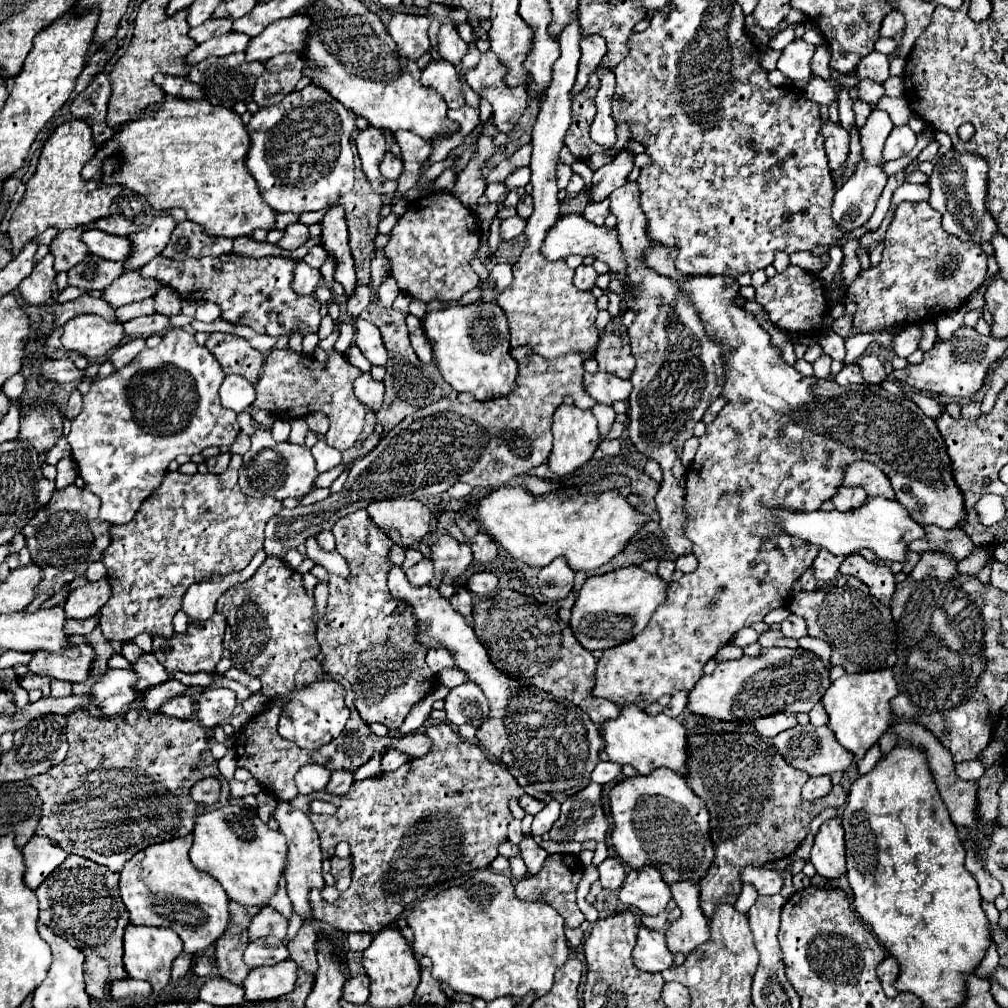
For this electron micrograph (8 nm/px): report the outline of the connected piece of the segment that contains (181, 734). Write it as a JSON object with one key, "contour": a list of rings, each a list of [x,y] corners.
{"contour":[[[73,713],[67,719],[67,741],[69,741],[69,753],[65,757],[65,761],[61,761],[59,765],[51,767],[47,773],[37,775],[31,779],[31,785],[35,785],[35,789],[39,791],[39,797],[43,799],[43,809],[41,809],[41,821],[35,829],[37,835],[43,835],[51,841],[55,841],[61,847],[71,849],[71,853],[87,857],[99,865],[109,867],[111,871],[121,871],[123,865],[133,857],[133,853],[153,845],[153,843],[163,843],[169,839],[177,839],[177,837],[185,837],[193,831],[195,827],[195,819],[199,815],[199,805],[189,797],[189,789],[191,785],[195,785],[197,781],[201,781],[203,777],[215,775],[221,777],[219,769],[217,769],[217,759],[211,755],[209,751],[209,739],[207,739],[207,731],[197,723],[197,721],[115,721],[119,717],[111,717],[113,721],[99,721],[97,717],[91,717],[89,713]]]}

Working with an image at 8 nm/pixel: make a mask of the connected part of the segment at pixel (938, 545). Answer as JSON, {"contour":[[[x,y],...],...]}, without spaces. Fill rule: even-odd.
{"contour":[[[923,525],[925,529],[925,537],[919,541],[909,543],[909,551],[915,553],[923,553],[923,551],[943,551],[949,553],[951,557],[955,557],[957,561],[965,559],[967,555],[971,555],[971,551],[975,549],[975,545],[971,543],[971,539],[967,537],[967,533],[963,529],[939,529],[935,525]]]}

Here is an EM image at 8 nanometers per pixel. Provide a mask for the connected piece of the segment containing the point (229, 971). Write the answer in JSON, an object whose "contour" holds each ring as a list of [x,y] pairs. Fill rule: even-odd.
{"contour":[[[233,901],[229,909],[231,909],[231,921],[223,937],[219,937],[219,943],[215,943],[215,957],[219,973],[225,979],[241,985],[249,973],[249,967],[243,963],[243,951],[249,945],[247,927],[259,909],[243,909]]]}

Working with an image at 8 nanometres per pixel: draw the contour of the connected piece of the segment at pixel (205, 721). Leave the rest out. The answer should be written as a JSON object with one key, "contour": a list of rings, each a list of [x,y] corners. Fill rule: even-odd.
{"contour":[[[225,687],[205,689],[199,699],[197,717],[203,727],[211,729],[219,723],[225,723],[233,715],[235,703],[237,703],[237,697],[235,697],[235,691],[231,689],[225,689]]]}

